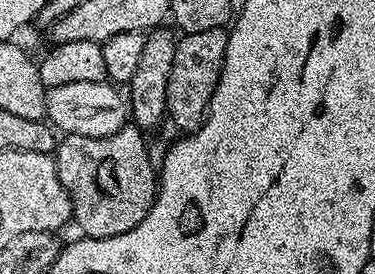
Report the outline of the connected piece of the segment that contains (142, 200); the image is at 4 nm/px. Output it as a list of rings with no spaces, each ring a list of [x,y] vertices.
[[[134,123],[123,125],[114,135],[83,137],[73,133],[59,138],[56,170],[62,187],[72,204],[72,221],[80,224],[79,232],[86,237],[122,235],[150,211],[158,188],[158,169],[148,158],[145,134]]]

